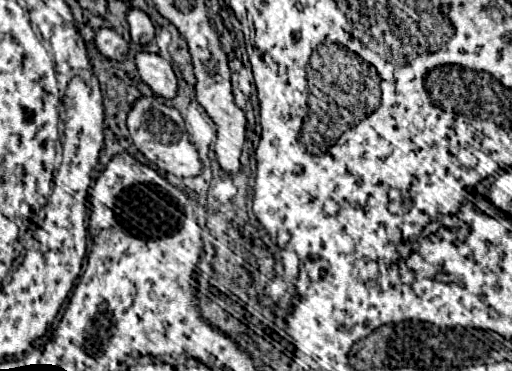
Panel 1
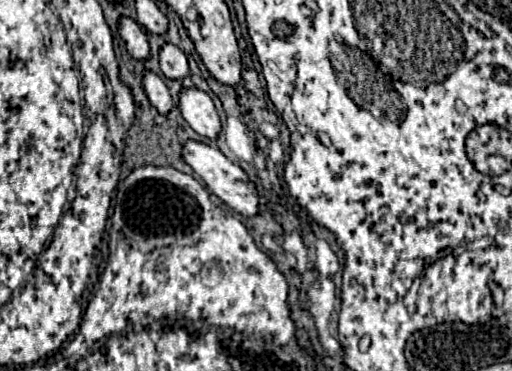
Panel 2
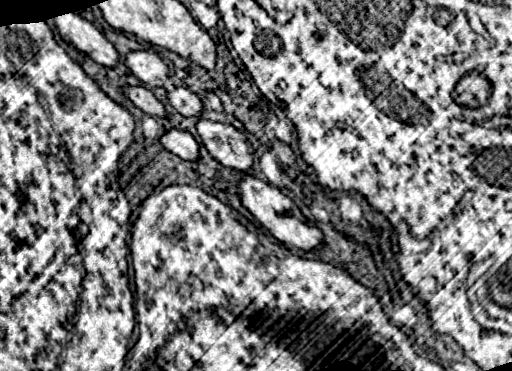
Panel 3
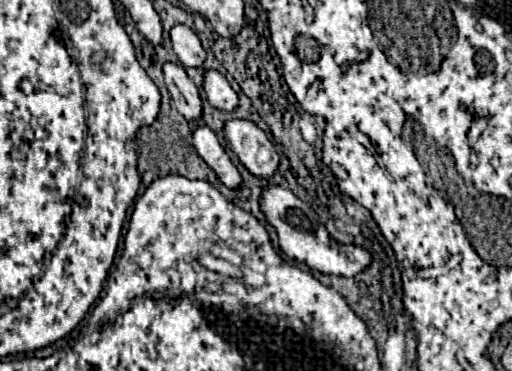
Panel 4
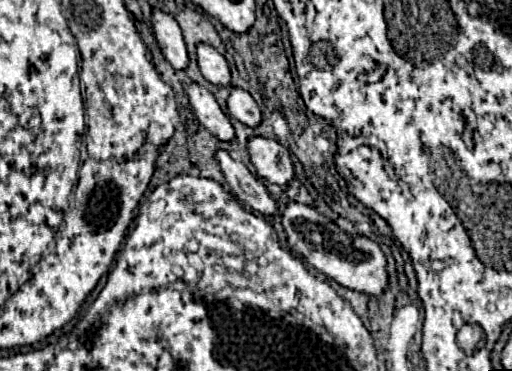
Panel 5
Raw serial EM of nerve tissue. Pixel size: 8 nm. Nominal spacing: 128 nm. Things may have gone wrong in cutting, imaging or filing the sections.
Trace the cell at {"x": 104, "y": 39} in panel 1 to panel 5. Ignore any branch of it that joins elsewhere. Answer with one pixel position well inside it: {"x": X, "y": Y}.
{"x": 250, "y": 189}

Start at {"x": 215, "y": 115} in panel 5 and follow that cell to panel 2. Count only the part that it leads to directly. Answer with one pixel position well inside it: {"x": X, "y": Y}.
{"x": 137, "y": 44}

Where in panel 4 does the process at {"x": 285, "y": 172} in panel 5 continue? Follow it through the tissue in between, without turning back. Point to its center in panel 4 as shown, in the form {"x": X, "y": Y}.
{"x": 255, "y": 149}

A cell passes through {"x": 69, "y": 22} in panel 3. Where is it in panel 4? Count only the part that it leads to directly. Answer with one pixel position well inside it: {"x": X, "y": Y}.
{"x": 148, "y": 22}

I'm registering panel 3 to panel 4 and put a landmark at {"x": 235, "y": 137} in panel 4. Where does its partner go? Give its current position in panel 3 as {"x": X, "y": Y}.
{"x": 226, "y": 143}

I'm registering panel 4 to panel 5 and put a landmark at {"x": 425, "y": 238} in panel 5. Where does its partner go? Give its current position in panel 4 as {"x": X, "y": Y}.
{"x": 428, "y": 238}

